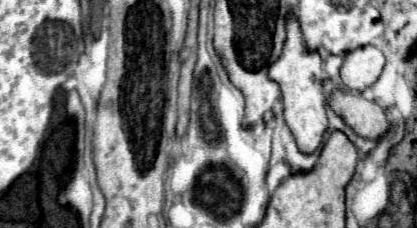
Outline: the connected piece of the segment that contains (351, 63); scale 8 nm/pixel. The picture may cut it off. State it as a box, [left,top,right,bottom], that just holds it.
[341,45,383,91]

